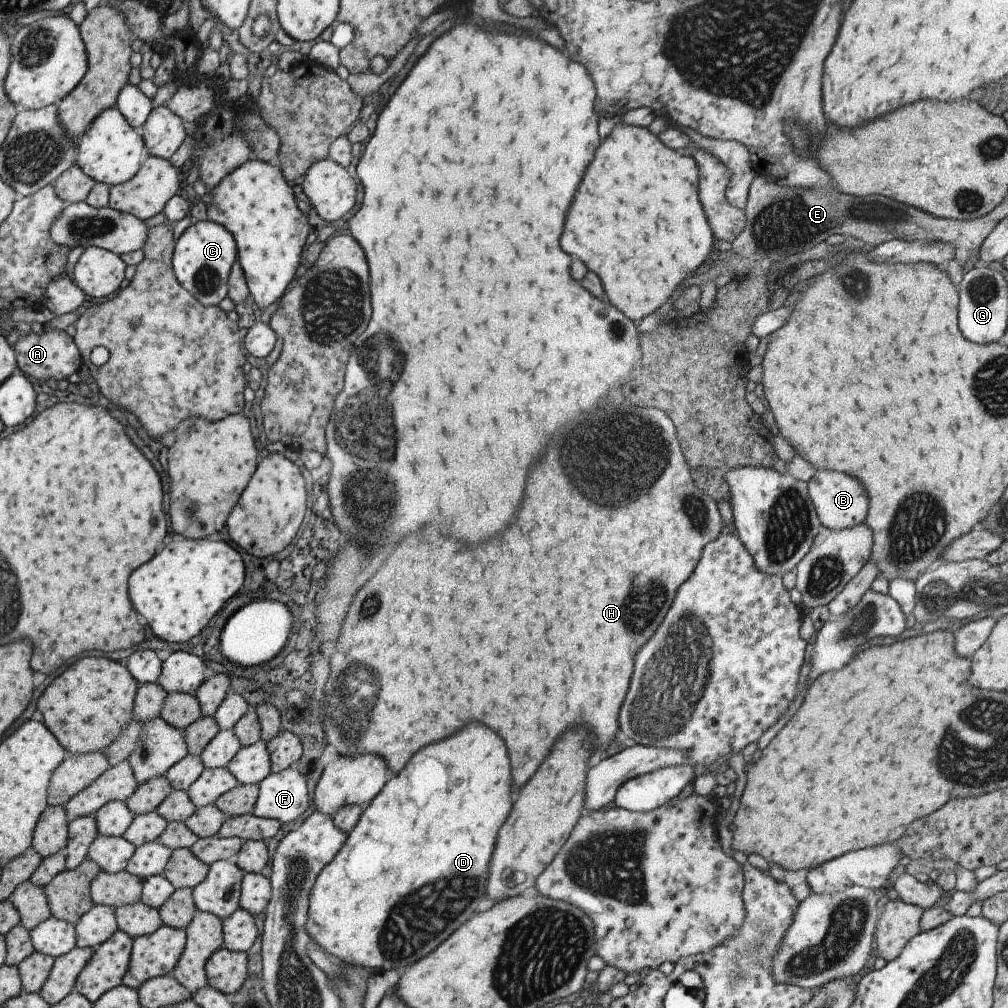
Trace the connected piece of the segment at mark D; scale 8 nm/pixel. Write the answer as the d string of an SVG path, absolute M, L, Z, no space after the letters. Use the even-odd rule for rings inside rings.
M469 722L453 736L415 752L407 766L363 806L343 846L317 874L307 898L305 932L340 964L361 964L372 973L413 965L472 918L479 902L483 902L495 836L509 808L511 776L507 752L501 738L487 726Z

